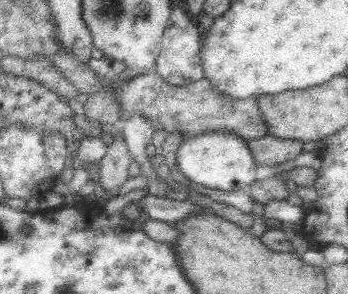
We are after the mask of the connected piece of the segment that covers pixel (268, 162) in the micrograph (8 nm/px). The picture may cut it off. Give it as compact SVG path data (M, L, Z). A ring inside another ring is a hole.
M264 136L247 141L248 149L258 166L270 168L295 159L301 154L303 142L279 140L274 136Z

